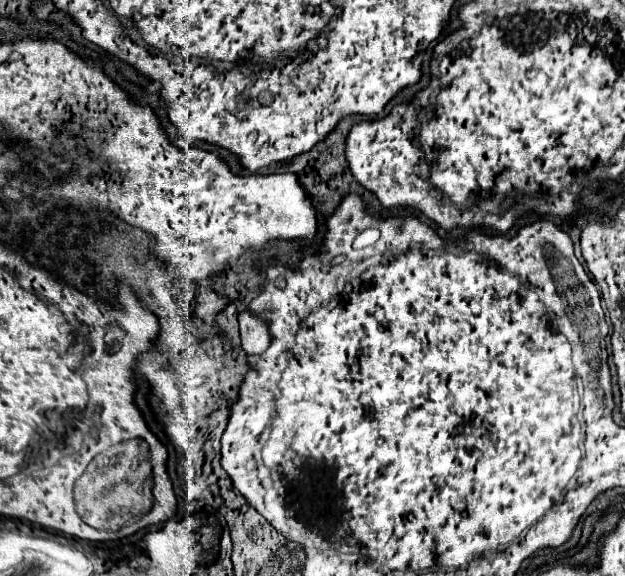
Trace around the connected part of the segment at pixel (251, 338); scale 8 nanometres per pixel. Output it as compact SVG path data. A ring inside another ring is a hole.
M245 310L239 314L239 326L241 326L241 346L247 354L263 354L269 348L271 332L269 322L265 318Z

